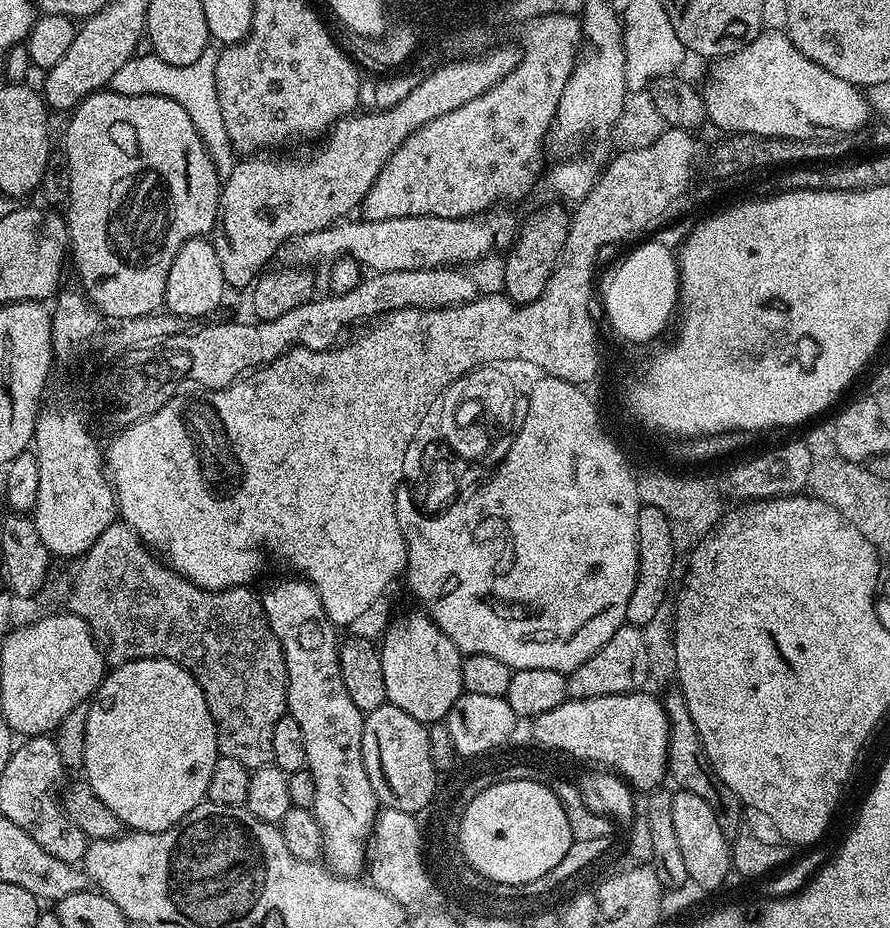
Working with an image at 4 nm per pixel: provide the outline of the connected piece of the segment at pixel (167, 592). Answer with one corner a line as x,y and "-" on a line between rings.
117,522
106,526
106,530
102,530
102,534
98,534
98,542
94,542
94,546
90,546
90,550
84,553
79,561
79,564
81,563
80,569
76,572
76,581
72,584
72,593
68,596
67,611
87,622
92,630
92,639
100,645
104,653
104,659
109,665
125,664
131,660
141,660
142,658
158,658
159,660
169,660
182,665
196,679
198,686
202,686
202,694
206,694
206,706
210,706
210,718
214,718
220,755
238,758
238,762
242,762
242,766
246,766
250,770
271,764
272,755
274,754
274,726
278,726
278,718
285,716
288,707
288,675
286,674
286,662
282,654
282,646
276,635
270,630
260,596
257,593
252,593
253,589
248,586
223,588
220,592
211,592
205,588
199,588
190,583
184,576
173,572
163,559
155,560
155,558
160,559
153,555
148,545
142,543
137,532
128,527
127,524

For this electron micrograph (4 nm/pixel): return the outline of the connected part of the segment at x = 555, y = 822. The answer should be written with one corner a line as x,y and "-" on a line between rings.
539,779
512,780
498,782
482,790
458,818
460,824
459,854
469,869
492,880
496,884
530,885
542,878
562,861
573,842
570,834
570,822
566,819
566,810
558,802
555,791

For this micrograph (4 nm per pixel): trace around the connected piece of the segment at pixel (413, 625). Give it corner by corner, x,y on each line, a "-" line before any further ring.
423,611
408,612
400,616
388,628
384,641
379,641
380,661
382,662
382,678
386,678
386,694
388,703
398,706
398,710
406,710
410,718
420,720
424,725
431,726
447,717
450,706
464,692
462,686
462,654
450,642
450,638

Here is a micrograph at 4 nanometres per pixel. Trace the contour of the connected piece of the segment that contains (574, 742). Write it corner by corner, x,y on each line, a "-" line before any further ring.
648,690
614,694
606,698
586,698
585,700
565,700
562,706
546,710
546,714
531,717
532,736
544,748
565,752
576,760
593,760
593,765
603,766
619,774
637,793
647,794
659,789
668,776
668,715
663,703
656,700

